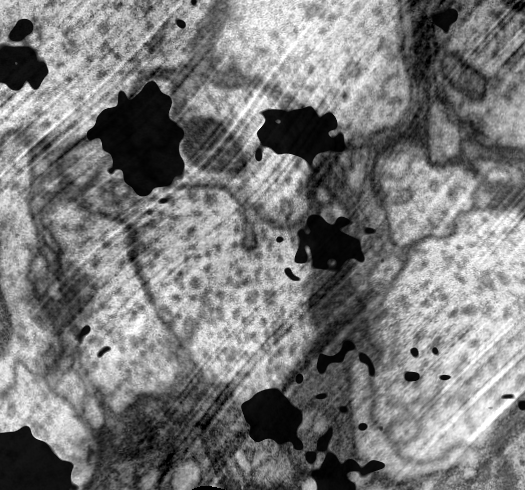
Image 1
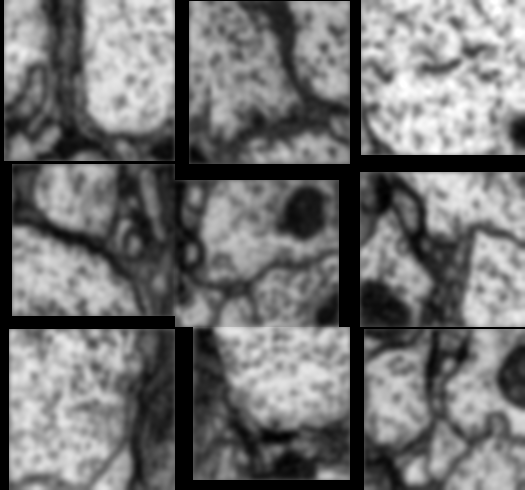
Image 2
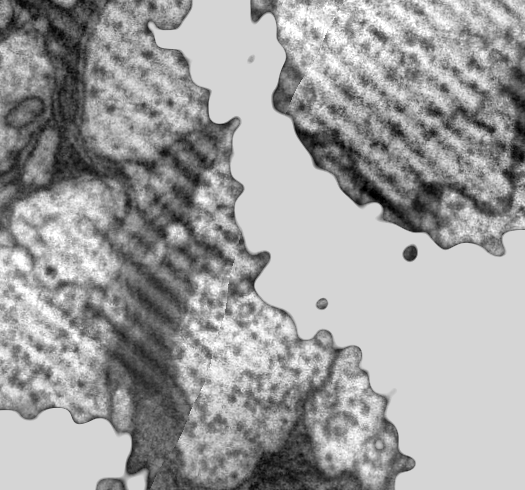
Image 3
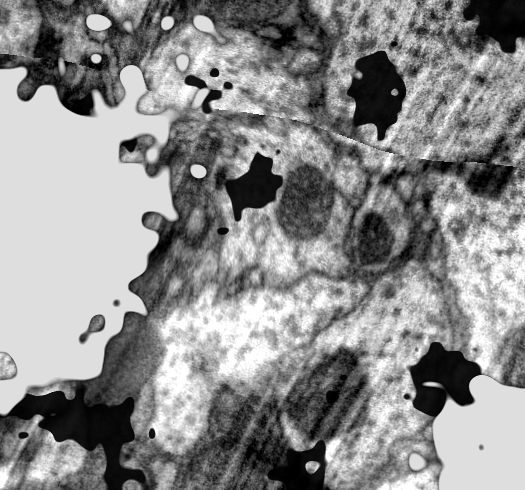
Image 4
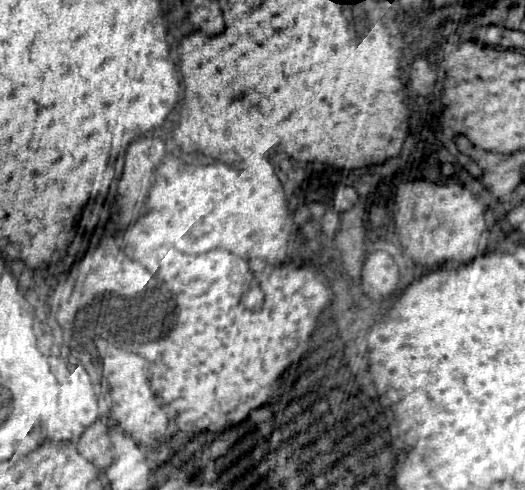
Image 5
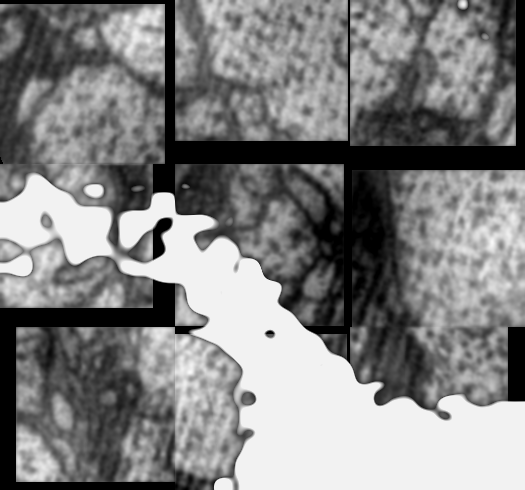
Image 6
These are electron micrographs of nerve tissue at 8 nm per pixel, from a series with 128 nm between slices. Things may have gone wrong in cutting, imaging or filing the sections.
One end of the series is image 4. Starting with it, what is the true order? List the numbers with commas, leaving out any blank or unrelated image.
4, 3, 1, 6, 2, 5

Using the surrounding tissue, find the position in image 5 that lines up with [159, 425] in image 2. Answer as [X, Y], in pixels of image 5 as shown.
[355, 441]

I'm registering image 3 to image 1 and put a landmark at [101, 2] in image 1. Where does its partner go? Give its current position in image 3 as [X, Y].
[377, 64]

